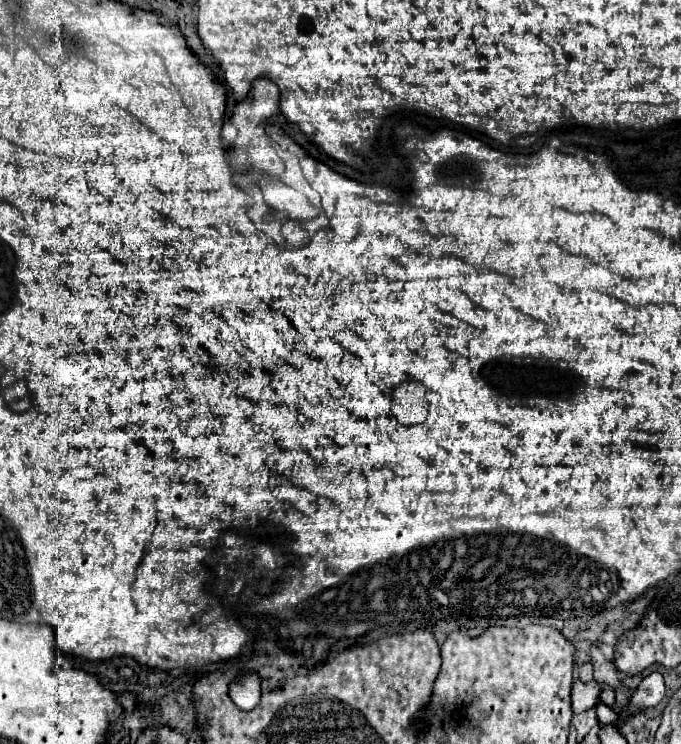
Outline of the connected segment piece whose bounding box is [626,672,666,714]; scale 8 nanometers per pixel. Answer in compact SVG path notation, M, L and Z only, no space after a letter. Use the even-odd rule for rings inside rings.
M652 672L650 676L646 676L642 680L642 684L638 686L638 690L632 694L632 706L626 714L638 712L640 708L650 708L660 704L660 700L664 698L664 676L660 672Z

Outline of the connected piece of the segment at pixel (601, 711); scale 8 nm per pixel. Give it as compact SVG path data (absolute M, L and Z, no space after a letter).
M598 704L596 706L596 714L598 714L600 724L610 724L614 728L620 728L620 716L618 716L618 712L614 712L612 708L608 708L606 704Z

